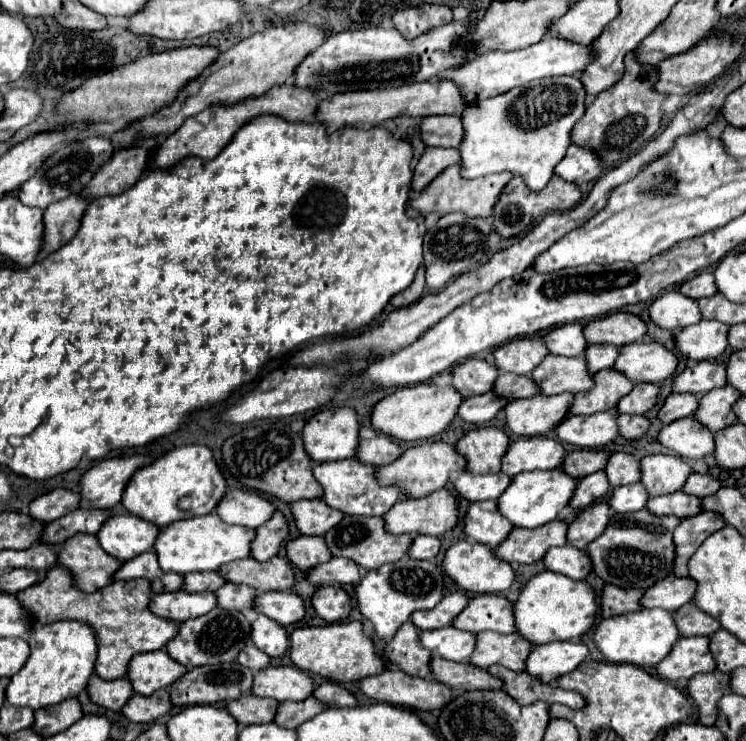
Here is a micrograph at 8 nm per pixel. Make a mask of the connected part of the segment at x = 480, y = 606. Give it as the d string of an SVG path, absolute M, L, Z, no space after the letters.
M477 595L477 597L469 599L467 607L455 617L455 621L451 625L455 629L461 629L461 631L476 633L476 641L477 635L485 633L485 631L495 631L495 633L501 633L501 635L515 633L513 615L511 615L511 603L501 595Z

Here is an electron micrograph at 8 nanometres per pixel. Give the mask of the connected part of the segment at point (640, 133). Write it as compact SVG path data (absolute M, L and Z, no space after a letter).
M635 51L625 57L625 75L611 89L605 89L589 103L583 119L573 129L573 143L591 147L597 151L605 167L625 161L639 149L643 149L657 133L661 125L661 105L665 101L663 93L655 91L655 81L659 81L659 69L655 65L643 65L635 57Z

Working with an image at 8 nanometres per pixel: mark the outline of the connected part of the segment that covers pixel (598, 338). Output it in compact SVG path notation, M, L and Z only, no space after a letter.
M613 313L603 319L589 321L583 325L583 335L587 337L589 345L595 343L609 343L615 347L635 343L645 337L645 323L629 313Z

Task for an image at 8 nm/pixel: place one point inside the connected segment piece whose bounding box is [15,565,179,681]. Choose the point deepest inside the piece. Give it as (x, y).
(118, 613)

